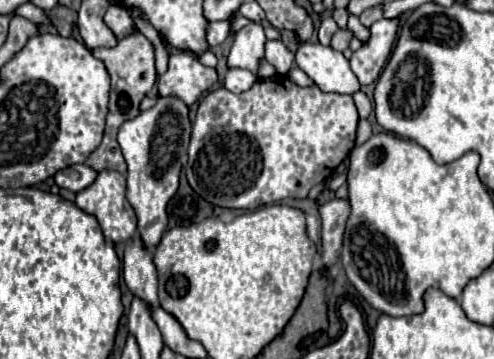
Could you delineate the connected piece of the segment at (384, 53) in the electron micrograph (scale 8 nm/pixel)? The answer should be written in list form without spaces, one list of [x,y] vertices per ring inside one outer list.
[[[398,20],[374,22],[370,26],[370,32],[372,32],[370,40],[352,54],[350,66],[362,86],[374,84],[376,78],[380,76],[380,72],[390,56],[390,50],[392,50],[394,38],[396,38],[396,30],[398,30]]]

